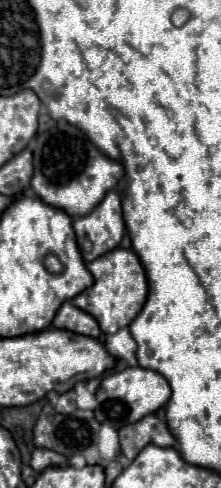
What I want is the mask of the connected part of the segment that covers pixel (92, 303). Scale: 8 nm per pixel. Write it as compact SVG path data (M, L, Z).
M115 248L115 252L107 252L107 256L99 256L99 260L93 260L91 264L87 264L87 268L93 274L95 282L91 288L75 296L71 302L83 312L95 316L103 334L115 334L119 328L129 326L145 304L147 298L145 270L139 258L135 256L135 252L127 248Z

